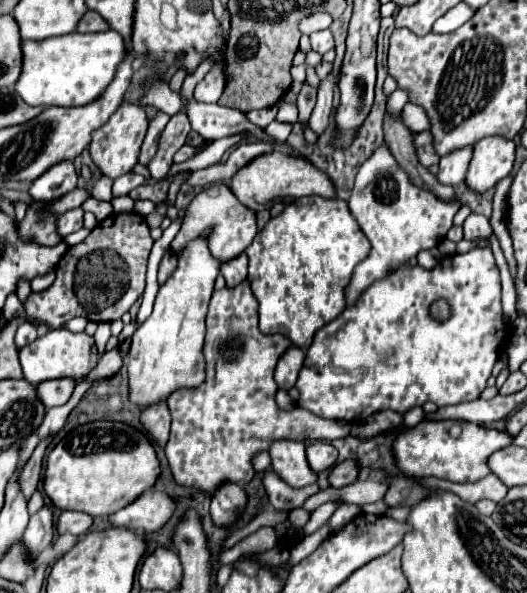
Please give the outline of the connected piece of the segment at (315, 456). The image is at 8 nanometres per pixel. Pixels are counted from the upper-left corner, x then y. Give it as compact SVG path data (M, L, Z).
M312 442L306 446L306 458L314 472L334 466L336 456L338 456L338 452L330 442Z

